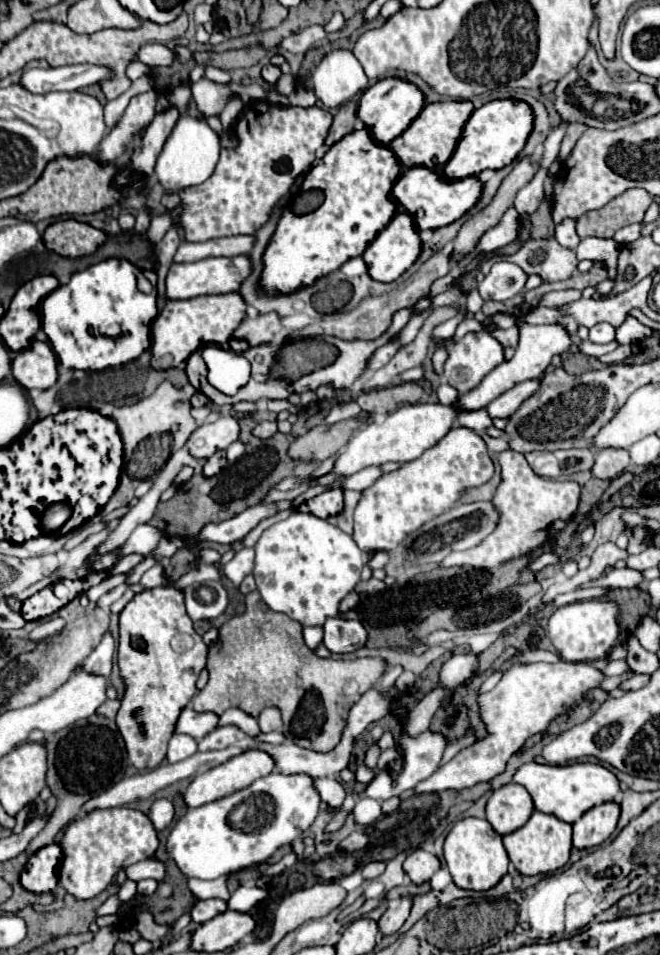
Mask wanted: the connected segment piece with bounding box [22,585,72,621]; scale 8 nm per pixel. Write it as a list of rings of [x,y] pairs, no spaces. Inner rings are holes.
[[[52,585],[44,587],[42,591],[34,593],[28,597],[22,605],[22,617],[26,621],[40,621],[44,617],[50,617],[52,613],[60,611],[64,605],[68,605],[72,599],[70,597],[56,597]]]

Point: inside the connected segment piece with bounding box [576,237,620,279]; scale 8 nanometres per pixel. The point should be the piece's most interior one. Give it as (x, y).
(604, 250)

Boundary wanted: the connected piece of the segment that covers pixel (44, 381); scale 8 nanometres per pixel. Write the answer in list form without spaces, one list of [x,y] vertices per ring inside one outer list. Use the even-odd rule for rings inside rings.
[[[34,341],[12,361],[12,373],[24,389],[48,389],[58,379],[58,357],[50,343]]]

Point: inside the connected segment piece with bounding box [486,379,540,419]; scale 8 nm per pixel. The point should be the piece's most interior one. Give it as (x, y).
(504, 405)

